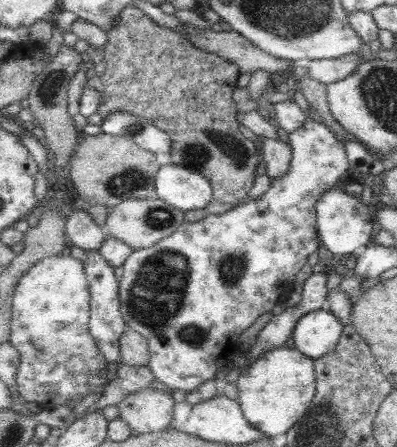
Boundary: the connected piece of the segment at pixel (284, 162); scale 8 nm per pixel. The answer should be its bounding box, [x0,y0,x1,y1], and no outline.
[259,138,294,180]

